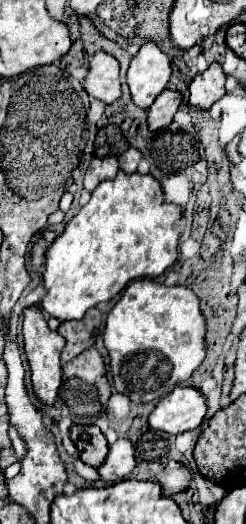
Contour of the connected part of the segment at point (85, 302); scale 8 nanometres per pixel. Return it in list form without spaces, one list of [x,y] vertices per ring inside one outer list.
[[[120,171],[116,179],[102,181],[92,191],[90,201],[66,225],[64,233],[52,243],[52,247],[46,253],[46,265],[44,265],[46,297],[42,299],[40,307],[60,321],[70,321],[70,319],[78,321],[84,317],[88,309],[116,297],[130,281],[140,277],[148,277],[148,279],[160,277],[176,261],[176,247],[180,233],[176,231],[174,223],[180,221],[180,217],[182,217],[182,207],[168,203],[164,199],[160,181],[150,173],[124,175],[124,171]]]

